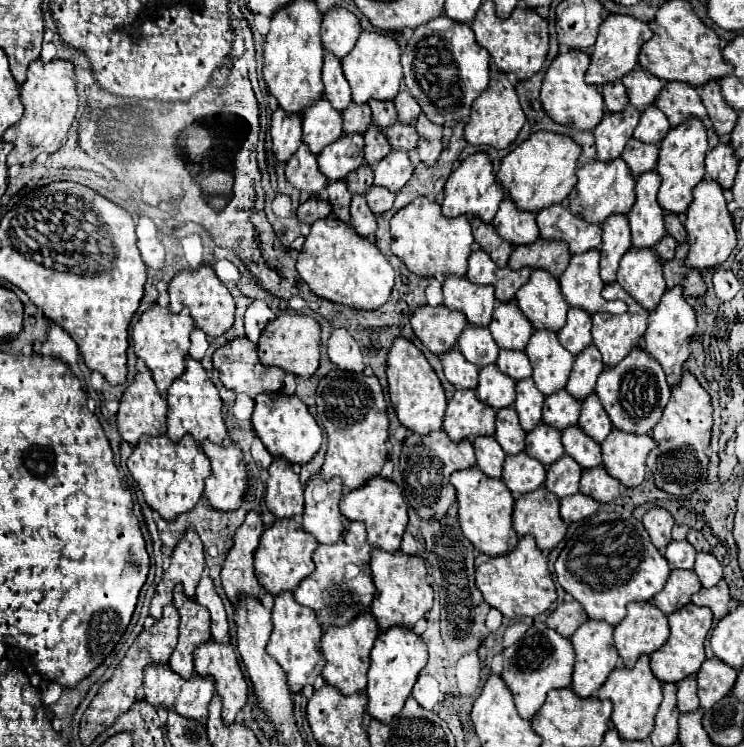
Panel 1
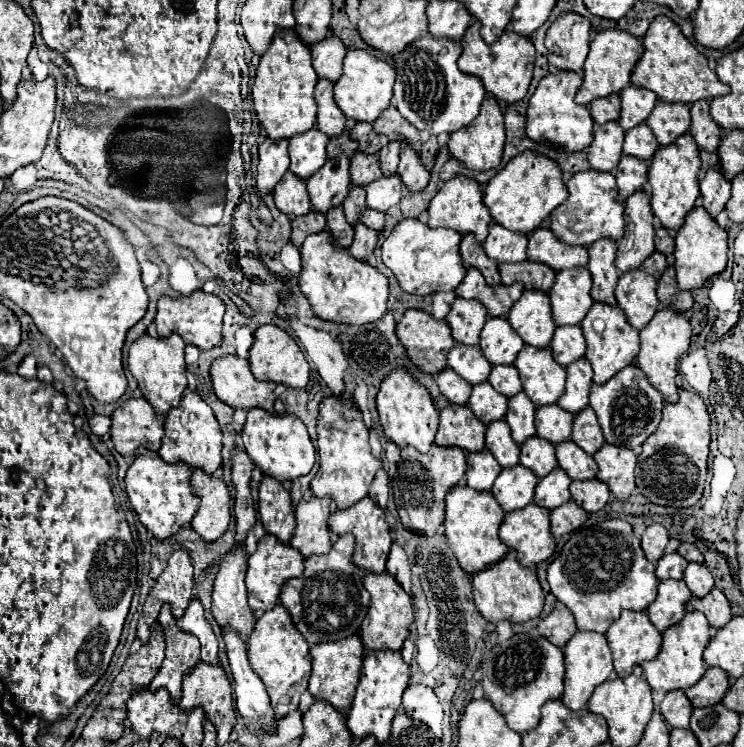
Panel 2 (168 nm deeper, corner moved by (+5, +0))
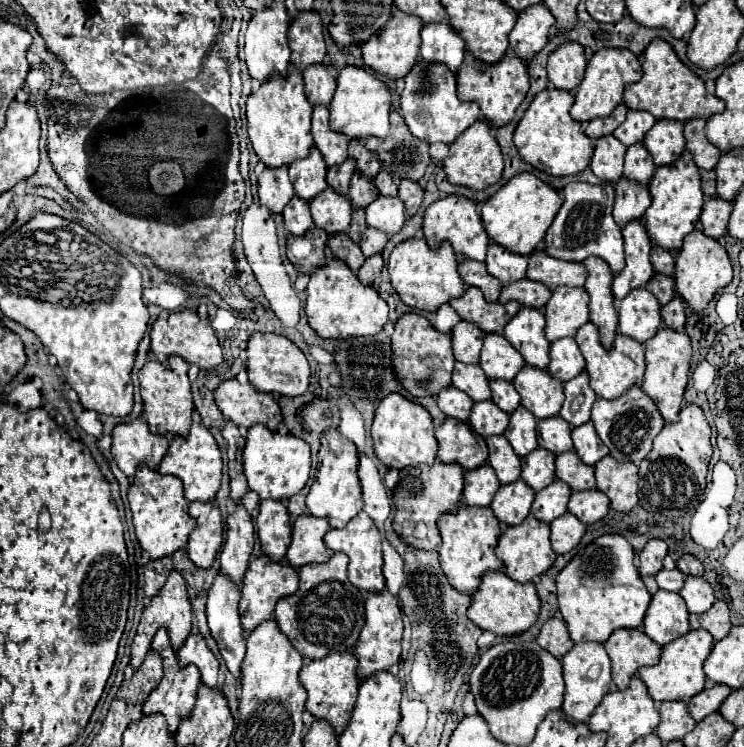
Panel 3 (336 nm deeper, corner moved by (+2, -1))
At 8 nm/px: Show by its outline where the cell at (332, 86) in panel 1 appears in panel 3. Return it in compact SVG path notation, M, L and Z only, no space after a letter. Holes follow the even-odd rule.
M319 104L313 110L313 126L311 134L315 140L315 146L321 150L327 166L341 164L347 158L347 144L349 138L343 138L343 134L335 134L329 126L329 108Z

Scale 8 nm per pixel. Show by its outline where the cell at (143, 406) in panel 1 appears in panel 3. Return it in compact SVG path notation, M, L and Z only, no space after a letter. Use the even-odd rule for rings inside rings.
M141 418L117 424L111 432L111 454L117 466L129 476L135 476L139 464L157 470L161 458L167 454L169 442L163 434L151 434Z

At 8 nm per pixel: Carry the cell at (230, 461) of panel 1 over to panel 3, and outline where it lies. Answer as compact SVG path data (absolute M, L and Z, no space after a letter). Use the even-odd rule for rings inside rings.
M215 500L191 502L189 514L197 520L187 542L187 554L199 568L209 568L223 544L223 516Z

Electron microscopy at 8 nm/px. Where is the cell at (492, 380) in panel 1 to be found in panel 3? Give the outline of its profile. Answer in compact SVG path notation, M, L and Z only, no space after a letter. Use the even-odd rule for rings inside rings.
M491 400L475 402L469 416L469 424L479 436L487 438L491 434L503 434L509 424L509 414L499 410L499 406L495 406Z

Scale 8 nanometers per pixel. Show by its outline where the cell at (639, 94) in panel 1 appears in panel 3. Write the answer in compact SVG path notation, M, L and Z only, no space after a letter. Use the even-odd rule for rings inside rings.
M629 110L627 120L613 132L613 136L621 140L625 146L631 146L641 142L653 124L655 124L655 118L651 118L647 110Z

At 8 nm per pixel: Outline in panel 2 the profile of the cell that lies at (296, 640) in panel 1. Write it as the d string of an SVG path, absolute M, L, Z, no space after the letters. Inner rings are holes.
M280 603L274 609L266 611L256 621L254 633L250 633L248 637L248 661L266 685L266 691L270 695L270 705L274 709L274 721L280 721L290 711L296 711L300 695L308 687L312 665L308 655L308 643L304 641L304 637L300 637L300 633L296 633L292 619L288 617L288 611Z

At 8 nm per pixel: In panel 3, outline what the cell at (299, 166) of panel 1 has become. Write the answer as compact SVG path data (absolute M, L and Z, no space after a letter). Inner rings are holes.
M293 196L291 202L283 210L283 220L285 220L285 228L291 234L295 234L295 236L305 234L309 228L313 228L309 202L303 202L303 198Z

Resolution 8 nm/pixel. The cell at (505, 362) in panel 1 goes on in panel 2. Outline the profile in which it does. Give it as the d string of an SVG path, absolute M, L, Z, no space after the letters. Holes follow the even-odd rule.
M514 365L492 367L492 373L490 373L490 377L488 377L488 383L490 383L498 393L502 393L504 397L512 397L512 395L516 395L516 393L522 391L520 377L518 377Z

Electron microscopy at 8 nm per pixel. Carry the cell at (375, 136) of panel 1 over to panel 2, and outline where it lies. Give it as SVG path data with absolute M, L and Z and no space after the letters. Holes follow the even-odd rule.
M356 151L354 157L350 159L350 183L358 185L358 187L366 187L368 183L380 179L380 165L378 165L378 157L372 155L368 157L366 153Z

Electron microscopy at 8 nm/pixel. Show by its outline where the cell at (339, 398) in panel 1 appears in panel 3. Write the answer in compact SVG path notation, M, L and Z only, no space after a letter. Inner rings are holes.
M329 428L321 434L321 448L319 448L319 454L317 454L317 472L315 472L315 482L307 494L307 508L309 508L309 514L313 516L327 516L329 518L329 524L331 528L343 528L347 526L347 522L357 516L361 510L363 510L363 490L361 490L361 480L357 476L357 470L359 470L359 452L357 452L357 446L345 438L341 434L339 428Z

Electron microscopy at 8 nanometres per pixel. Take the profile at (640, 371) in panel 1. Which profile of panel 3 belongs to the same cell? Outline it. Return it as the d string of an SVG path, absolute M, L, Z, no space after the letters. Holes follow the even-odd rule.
M631 386L631 390L627 390L627 394L615 398L615 400L599 398L593 404L591 420L595 424L599 438L609 448L609 454L623 462L635 462L635 464L639 464L647 456L655 436L661 432L661 428L665 424L655 402L651 402L651 398L639 386Z

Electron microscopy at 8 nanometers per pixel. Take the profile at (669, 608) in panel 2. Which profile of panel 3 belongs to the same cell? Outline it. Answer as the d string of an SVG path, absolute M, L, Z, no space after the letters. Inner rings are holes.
M657 590L651 598L643 620L643 632L665 646L667 642L689 632L689 612L681 594L669 590Z

